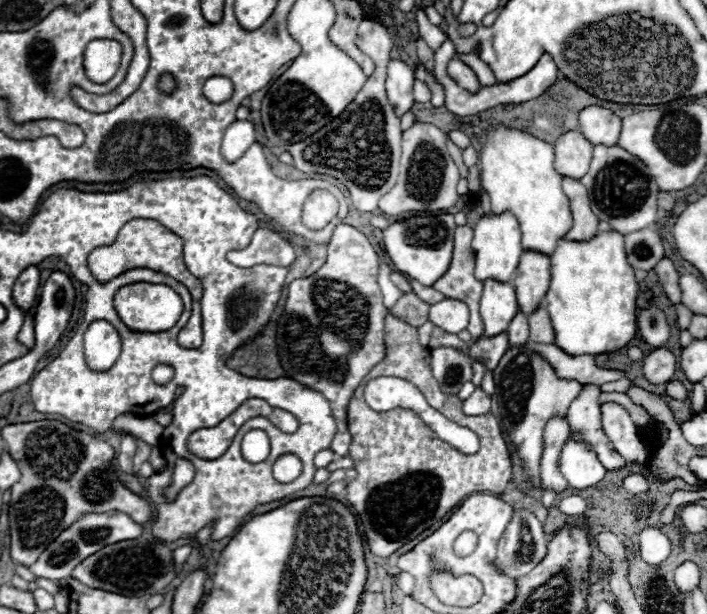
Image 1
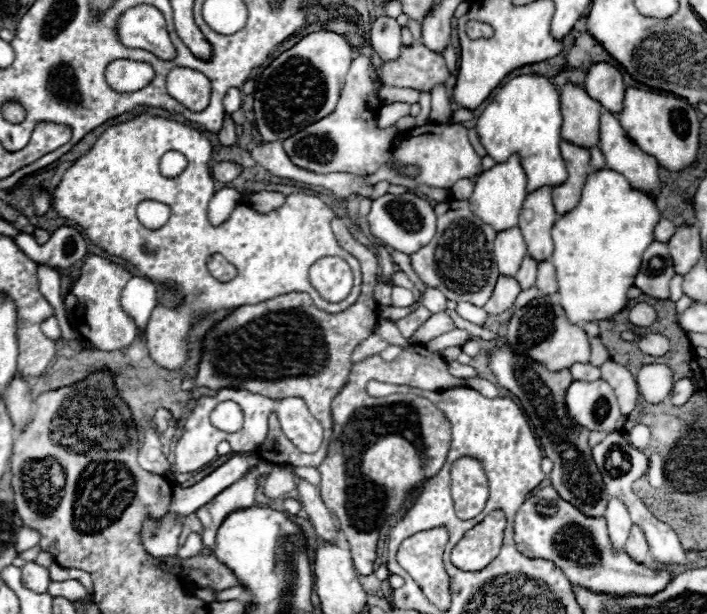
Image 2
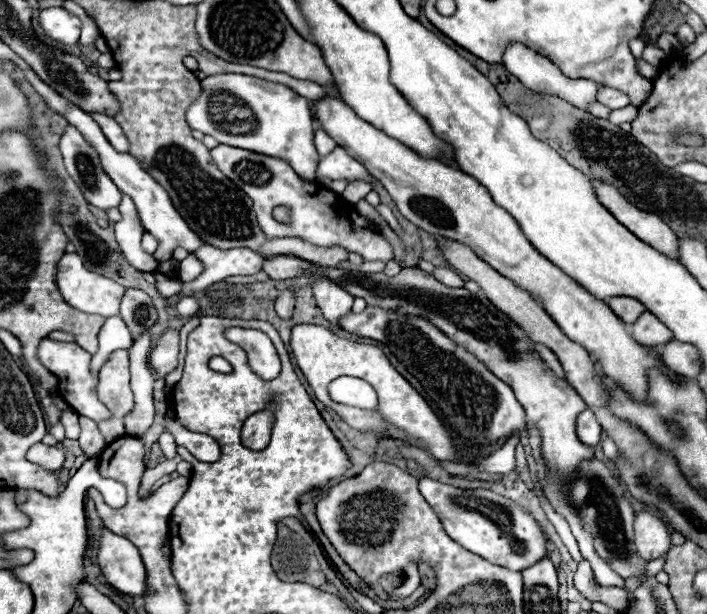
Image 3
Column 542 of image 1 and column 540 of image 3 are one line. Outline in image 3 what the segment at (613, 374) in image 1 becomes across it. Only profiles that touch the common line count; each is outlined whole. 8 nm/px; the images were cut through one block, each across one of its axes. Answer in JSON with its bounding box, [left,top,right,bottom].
[534,344,564,378]

